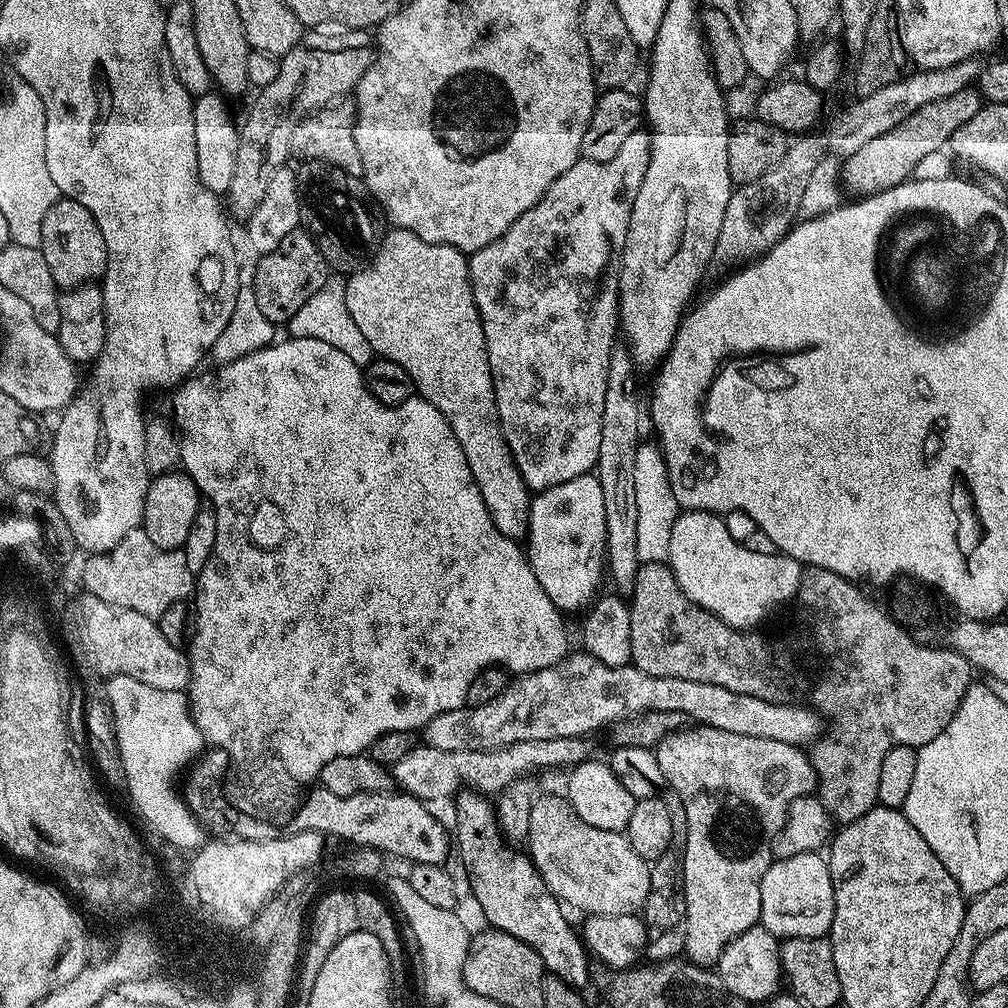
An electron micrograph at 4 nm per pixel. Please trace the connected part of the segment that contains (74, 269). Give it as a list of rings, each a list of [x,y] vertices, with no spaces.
[[[67,198],[57,200],[50,214],[46,214],[39,250],[46,258],[46,266],[50,266],[50,274],[60,290],[76,290],[91,285],[88,283],[99,281],[108,268],[108,247],[102,238],[102,230],[98,230],[98,222],[86,206]]]

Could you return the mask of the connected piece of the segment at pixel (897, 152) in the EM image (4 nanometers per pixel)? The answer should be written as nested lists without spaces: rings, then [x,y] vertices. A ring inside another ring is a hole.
[[[971,87],[922,106],[892,131],[880,134],[854,152],[855,158],[862,163],[870,163],[870,170],[859,170],[860,164],[856,160],[847,161],[844,166],[847,184],[849,182],[854,191],[860,192],[856,194],[884,192],[898,186],[911,177],[917,165],[928,159],[930,152],[943,149],[951,141],[954,131],[974,118],[983,105],[981,93]]]

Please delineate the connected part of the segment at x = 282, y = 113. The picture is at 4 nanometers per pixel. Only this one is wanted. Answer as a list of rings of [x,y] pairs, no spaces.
[[[320,34],[305,35],[285,56],[279,57],[278,78],[255,93],[256,101],[244,125],[238,128],[234,178],[230,178],[226,193],[236,216],[251,216],[258,202],[262,202],[266,185],[274,178],[274,170],[289,163],[294,126],[313,112],[329,107],[337,98],[347,97],[372,64],[373,49],[371,52],[368,48],[339,48],[336,44],[324,44],[323,38],[316,35]]]

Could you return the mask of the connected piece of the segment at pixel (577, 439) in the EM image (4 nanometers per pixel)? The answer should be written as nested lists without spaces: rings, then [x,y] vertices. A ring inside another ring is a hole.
[[[638,130],[626,138],[622,150],[610,158],[610,162],[594,162],[583,158],[576,161],[566,174],[562,174],[546,190],[544,197],[522,218],[518,218],[506,230],[506,234],[499,236],[494,242],[482,246],[482,250],[471,253],[468,256],[468,281],[472,284],[472,293],[476,308],[480,312],[480,321],[484,327],[484,345],[490,362],[490,374],[494,382],[494,394],[498,406],[498,418],[502,426],[504,440],[512,452],[512,460],[520,472],[524,485],[529,493],[544,492],[550,486],[558,486],[562,482],[570,482],[570,478],[587,476],[597,467],[599,462],[599,447],[602,441],[603,406],[606,402],[606,390],[608,384],[608,371],[614,364],[614,352],[612,356],[612,335],[618,332],[618,328],[612,325],[614,312],[608,308],[596,308],[596,299],[600,296],[600,279],[604,276],[604,267],[608,264],[608,219],[616,208],[620,196],[631,198],[638,194],[642,186],[642,178],[646,174],[646,166],[650,162],[652,142],[649,133]]]

